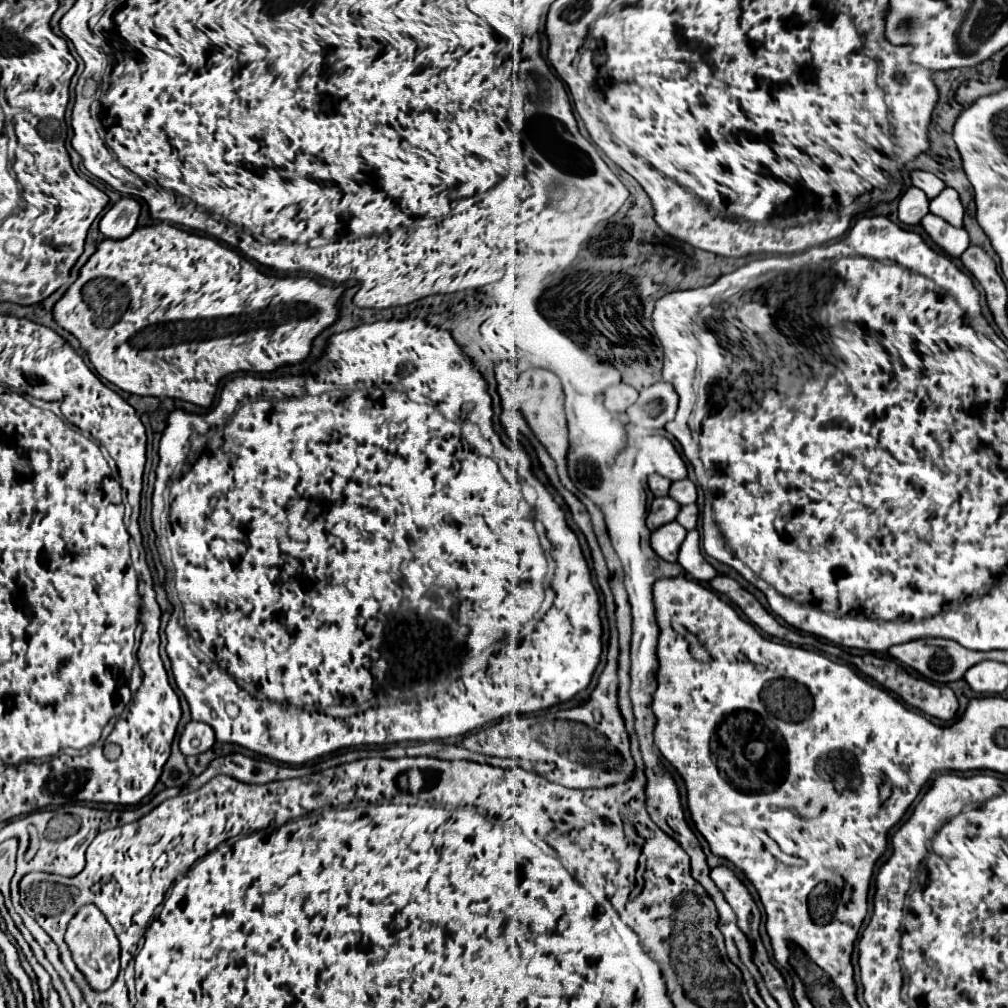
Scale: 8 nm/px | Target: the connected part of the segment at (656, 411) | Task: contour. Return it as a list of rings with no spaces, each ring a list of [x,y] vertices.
[[[659,381],[639,393],[633,407],[627,409],[631,423],[645,429],[661,429],[675,417],[677,411],[677,391],[673,385]]]

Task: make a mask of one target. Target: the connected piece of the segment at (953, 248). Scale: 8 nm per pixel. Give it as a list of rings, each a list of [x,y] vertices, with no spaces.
[[[929,213],[921,219],[921,223],[923,223],[923,229],[927,231],[927,235],[951,257],[961,257],[963,251],[971,245],[965,229],[957,229],[937,215]]]

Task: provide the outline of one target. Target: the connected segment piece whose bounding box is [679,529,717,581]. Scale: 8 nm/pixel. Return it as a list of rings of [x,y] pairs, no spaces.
[[[693,529],[687,533],[681,551],[679,551],[679,565],[697,581],[711,581],[717,577],[717,571],[705,561],[699,549],[699,531]]]

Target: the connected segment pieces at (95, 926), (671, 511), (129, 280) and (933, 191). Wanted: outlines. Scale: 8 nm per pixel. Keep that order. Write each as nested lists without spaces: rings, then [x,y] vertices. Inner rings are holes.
[[[87,905],[71,919],[71,923],[65,931],[65,941],[73,953],[77,967],[85,973],[85,977],[93,989],[103,991],[115,981],[115,977],[119,973],[119,941],[113,933],[113,927],[109,925],[105,915],[97,907]]]
[[[659,497],[659,499],[655,499],[651,503],[649,517],[647,517],[647,527],[651,531],[655,531],[655,529],[659,529],[665,523],[675,521],[679,511],[681,511],[681,505],[677,501],[673,501],[671,497]]]
[[[157,223],[157,225],[149,225],[149,227],[137,227],[129,237],[113,241],[113,239],[103,239],[97,247],[97,251],[91,255],[91,259],[83,265],[77,281],[67,289],[67,293],[57,301],[53,315],[55,321],[65,327],[67,331],[71,331],[83,345],[83,349],[87,349],[91,363],[95,365],[97,373],[107,379],[109,383],[117,385],[119,389],[127,391],[127,393],[135,393],[135,395],[155,395],[155,397],[177,397],[189,403],[195,403],[199,407],[209,407],[213,401],[213,395],[217,393],[217,385],[219,381],[235,371],[251,371],[251,373],[263,373],[263,371],[275,371],[281,365],[289,365],[289,363],[299,363],[303,361],[309,351],[311,351],[311,341],[315,335],[319,335],[325,327],[329,327],[331,323],[335,323],[337,319],[337,303],[341,299],[343,289],[341,287],[325,287],[315,283],[309,277],[277,277],[277,275],[263,275],[249,259],[245,259],[243,255],[239,255],[235,249],[225,247],[221,243],[217,243],[211,237],[203,237],[203,235],[195,235],[195,233],[187,233],[181,231],[173,225],[167,223]],[[245,333],[251,335],[251,341],[235,345],[233,337]]]
[[[913,171],[913,173],[911,173],[911,181],[913,181],[915,187],[923,189],[929,199],[937,197],[937,195],[945,189],[945,183],[943,183],[937,175],[927,173],[927,171]]]

